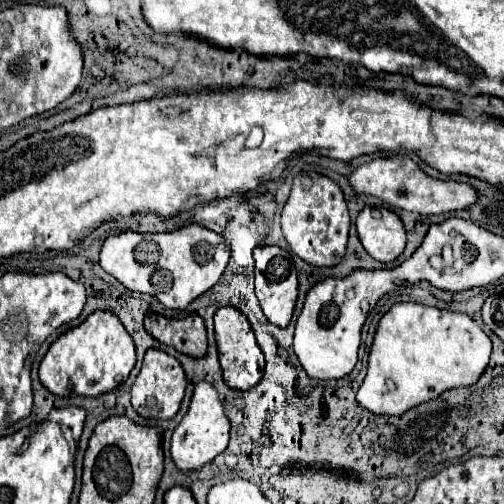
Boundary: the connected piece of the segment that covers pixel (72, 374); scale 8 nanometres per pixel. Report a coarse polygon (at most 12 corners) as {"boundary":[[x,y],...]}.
{"boundary":[[95,311],[39,365],[53,395],[97,397],[135,367],[121,321]]}

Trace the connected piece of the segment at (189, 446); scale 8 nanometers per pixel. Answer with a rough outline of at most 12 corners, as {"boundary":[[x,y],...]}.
{"boundary":[[195,387],[171,439],[181,471],[227,449],[231,423],[215,387]]}

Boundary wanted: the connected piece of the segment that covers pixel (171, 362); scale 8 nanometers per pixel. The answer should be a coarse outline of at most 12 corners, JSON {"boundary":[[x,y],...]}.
{"boundary":[[159,349],[145,353],[131,389],[147,419],[173,419],[185,371]]}

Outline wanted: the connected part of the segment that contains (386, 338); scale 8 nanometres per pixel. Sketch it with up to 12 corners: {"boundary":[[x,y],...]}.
{"boundary":[[397,303],[357,403],[401,415],[473,385],[491,339],[469,315]]}

